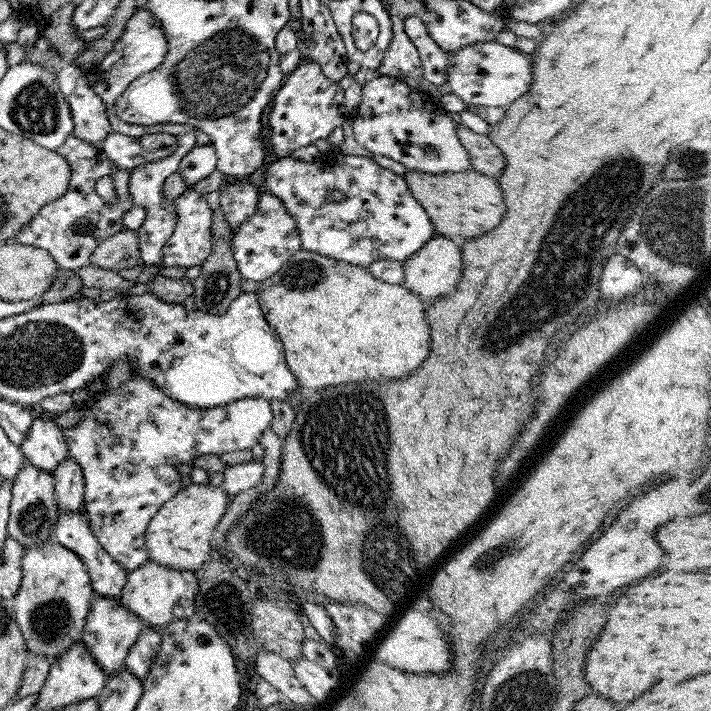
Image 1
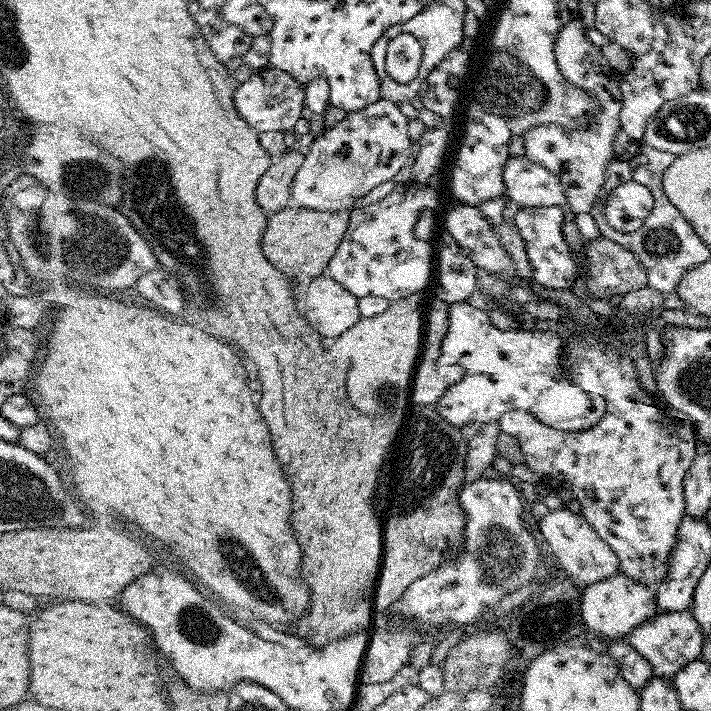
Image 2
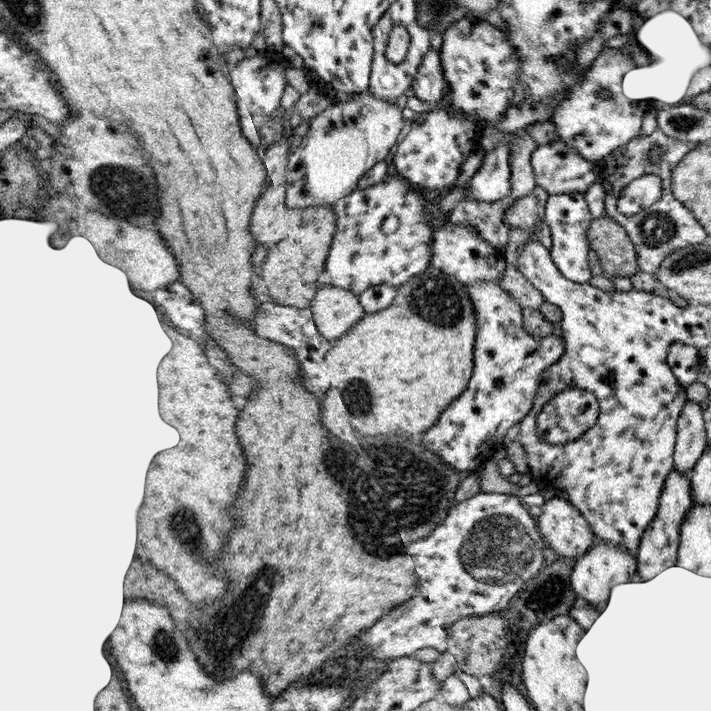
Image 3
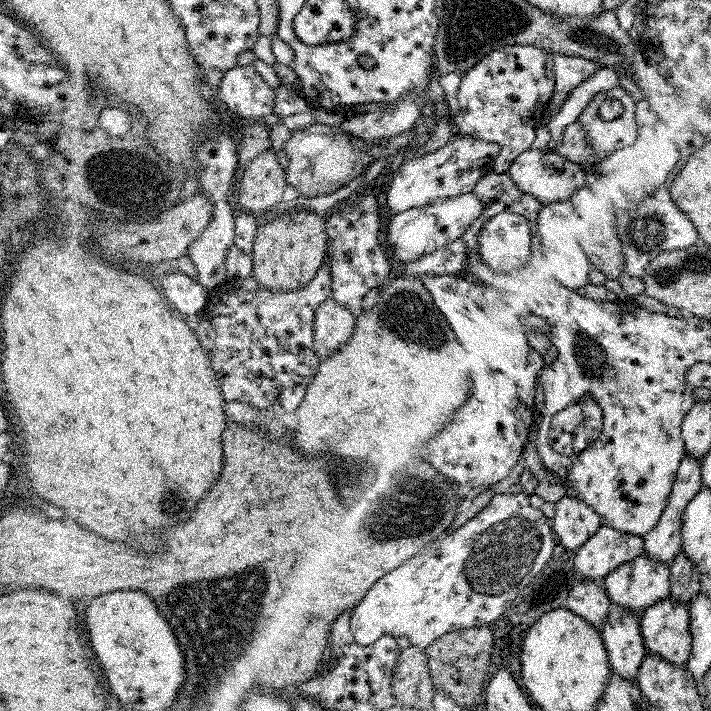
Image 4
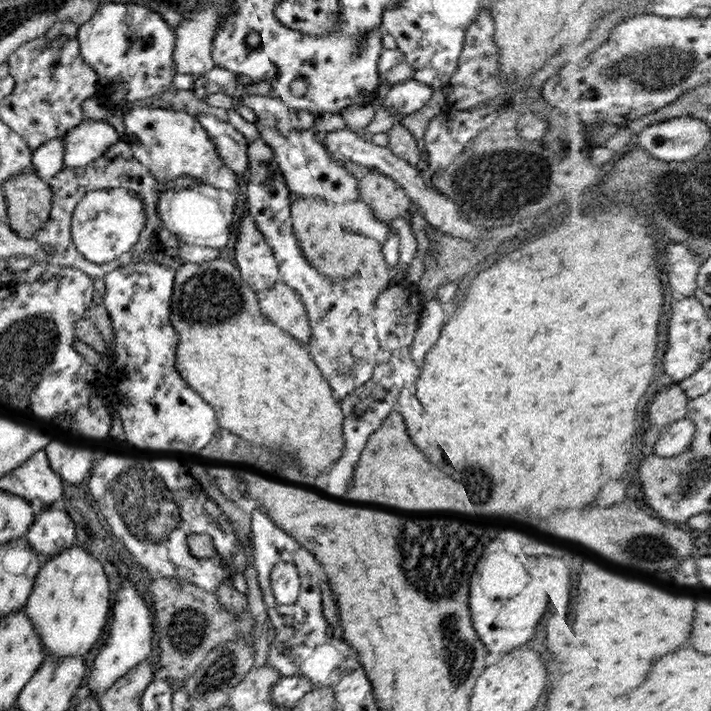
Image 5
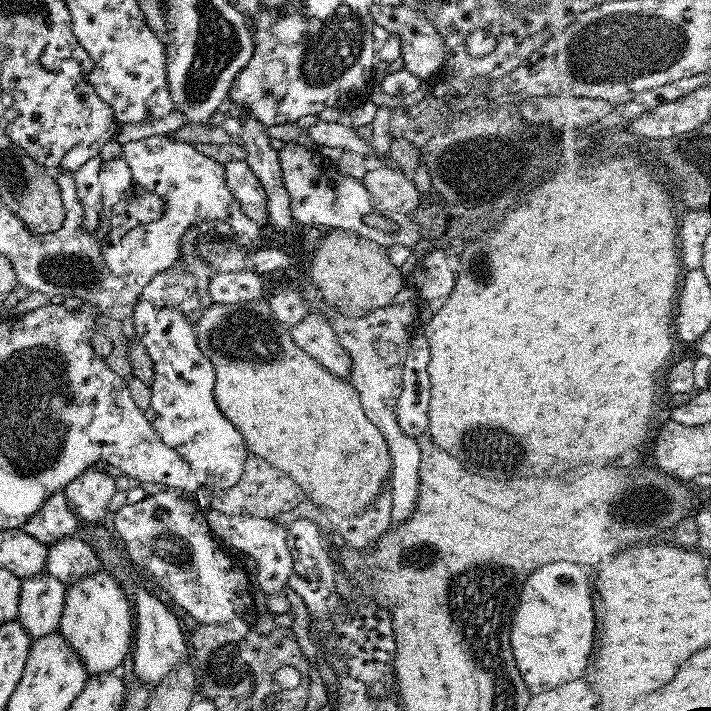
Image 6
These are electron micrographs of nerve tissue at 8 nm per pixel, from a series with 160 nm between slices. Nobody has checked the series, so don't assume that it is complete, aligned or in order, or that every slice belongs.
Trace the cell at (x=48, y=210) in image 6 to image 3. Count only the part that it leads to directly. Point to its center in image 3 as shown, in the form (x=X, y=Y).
(x=617, y=254)

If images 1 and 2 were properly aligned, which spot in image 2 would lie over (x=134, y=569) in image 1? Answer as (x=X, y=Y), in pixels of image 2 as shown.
(x=641, y=601)

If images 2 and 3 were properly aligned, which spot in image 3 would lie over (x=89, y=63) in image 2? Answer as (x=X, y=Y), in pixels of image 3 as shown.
(x=117, y=58)

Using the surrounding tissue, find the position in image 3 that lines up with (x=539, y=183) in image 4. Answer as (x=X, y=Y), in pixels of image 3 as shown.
(x=543, y=167)

